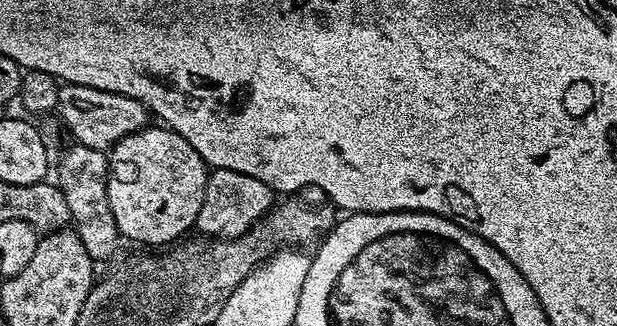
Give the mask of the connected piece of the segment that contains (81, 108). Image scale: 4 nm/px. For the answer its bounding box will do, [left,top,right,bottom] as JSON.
[56,84,150,152]

